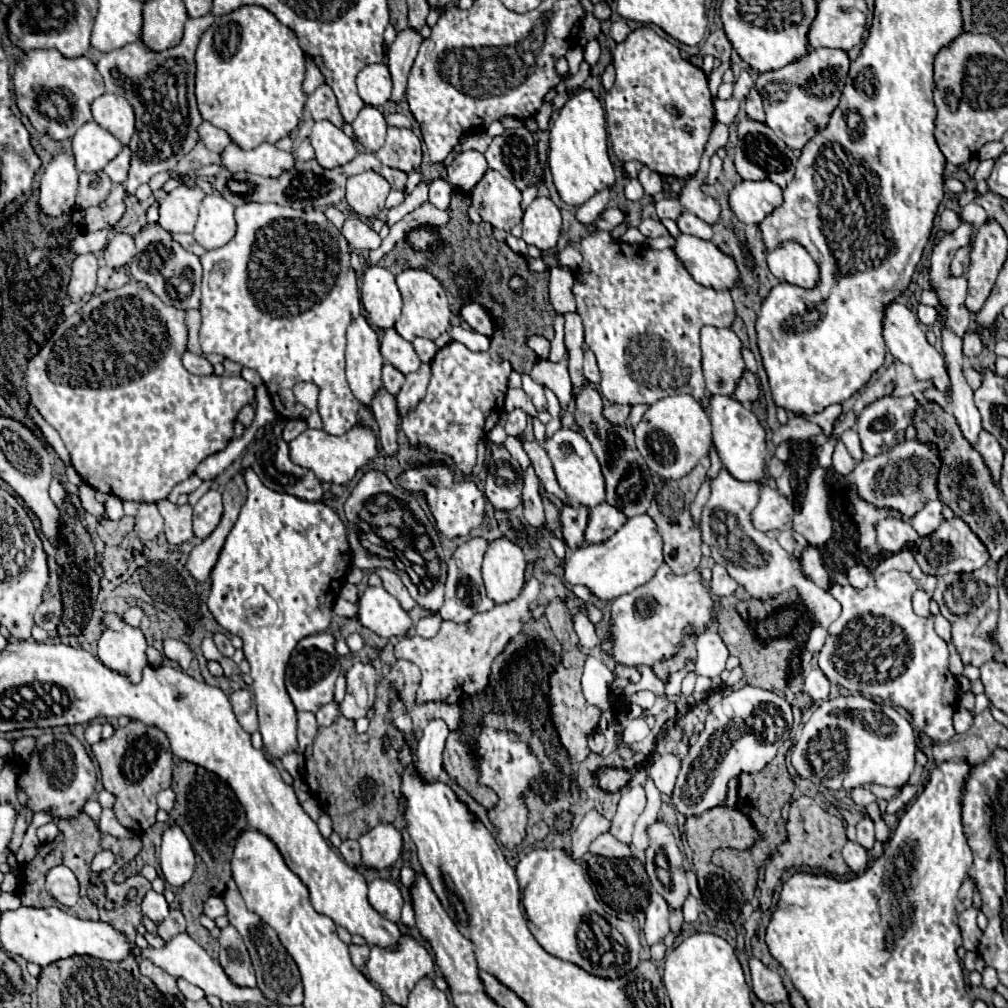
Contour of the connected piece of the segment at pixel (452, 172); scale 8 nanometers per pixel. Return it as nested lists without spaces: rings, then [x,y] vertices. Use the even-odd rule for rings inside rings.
[[[466,150],[458,154],[458,158],[452,160],[452,166],[448,166],[446,170],[448,170],[448,182],[456,190],[470,192],[482,180],[484,172],[488,170],[488,164],[484,154],[476,150]]]

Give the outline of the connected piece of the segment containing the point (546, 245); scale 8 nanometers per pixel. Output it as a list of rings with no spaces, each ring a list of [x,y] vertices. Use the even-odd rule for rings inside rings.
[[[536,198],[526,210],[522,220],[522,240],[548,252],[556,248],[562,216],[558,206],[550,198]]]

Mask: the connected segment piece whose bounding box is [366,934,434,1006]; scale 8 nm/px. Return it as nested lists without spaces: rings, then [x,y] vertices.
[[[404,934],[400,938],[400,950],[392,952],[392,950],[386,950],[386,948],[378,948],[374,946],[370,950],[370,958],[366,962],[366,968],[368,968],[368,974],[370,974],[370,980],[376,982],[376,986],[398,1006],[406,1006],[408,1004],[408,994],[410,990],[416,986],[416,982],[424,976],[428,976],[432,970],[434,970],[434,960],[432,956],[426,952],[424,946],[420,946],[412,936]]]

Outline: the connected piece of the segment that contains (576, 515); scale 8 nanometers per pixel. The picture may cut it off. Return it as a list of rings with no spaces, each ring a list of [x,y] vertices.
[[[564,506],[560,512],[562,534],[564,534],[564,540],[572,548],[582,546],[582,534],[586,528],[586,518],[588,518],[588,510],[584,506]]]

